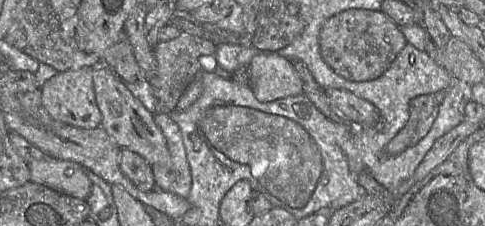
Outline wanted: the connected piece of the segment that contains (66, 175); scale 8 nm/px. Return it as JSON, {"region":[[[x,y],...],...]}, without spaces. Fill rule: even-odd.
{"region":[[[47,156],[28,163],[28,166],[32,182],[83,200],[91,193],[93,183],[85,169],[76,162]]]}

